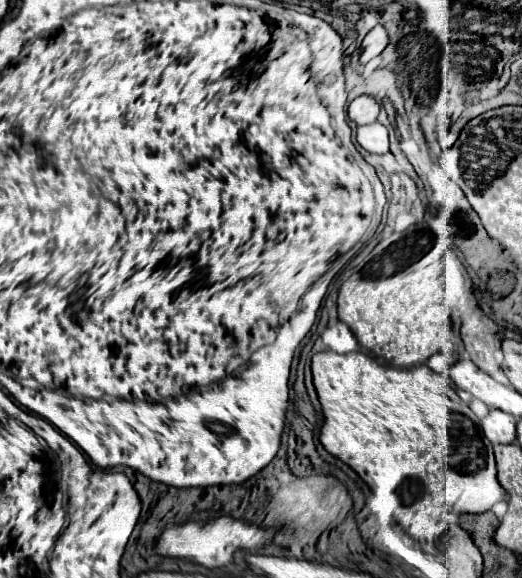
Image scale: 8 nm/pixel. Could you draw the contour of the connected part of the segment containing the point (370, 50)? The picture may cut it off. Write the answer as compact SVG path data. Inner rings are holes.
M378 24L378 26L374 26L368 34L366 34L366 38L364 38L364 42L362 42L362 46L360 46L360 62L362 64L366 64L366 62L370 62L372 58L376 58L386 46L388 46L388 32L386 32L386 28L382 26L382 24Z

